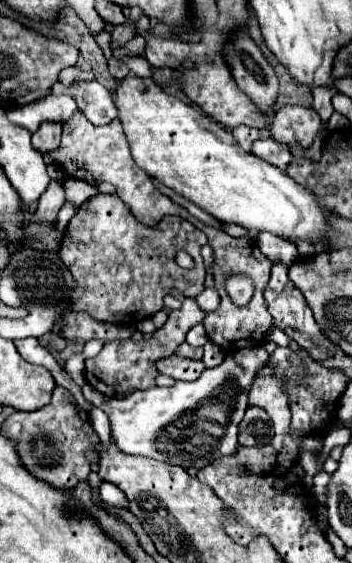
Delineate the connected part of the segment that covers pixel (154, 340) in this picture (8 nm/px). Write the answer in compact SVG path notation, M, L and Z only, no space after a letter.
M185 298L183 306L179 310L173 310L169 314L169 320L165 322L165 326L159 328L149 340L133 342L131 338L127 338L127 340L105 342L103 350L95 358L85 360L85 378L87 378L87 382L105 396L115 396L115 394L123 392L125 386L129 386L133 390L147 390L147 388L157 386L155 378L157 378L159 370L155 370L155 362L161 360L161 358L173 356L175 348L185 342L187 332L195 324L203 322L203 318L205 318L205 312L197 306L197 302L193 298Z

